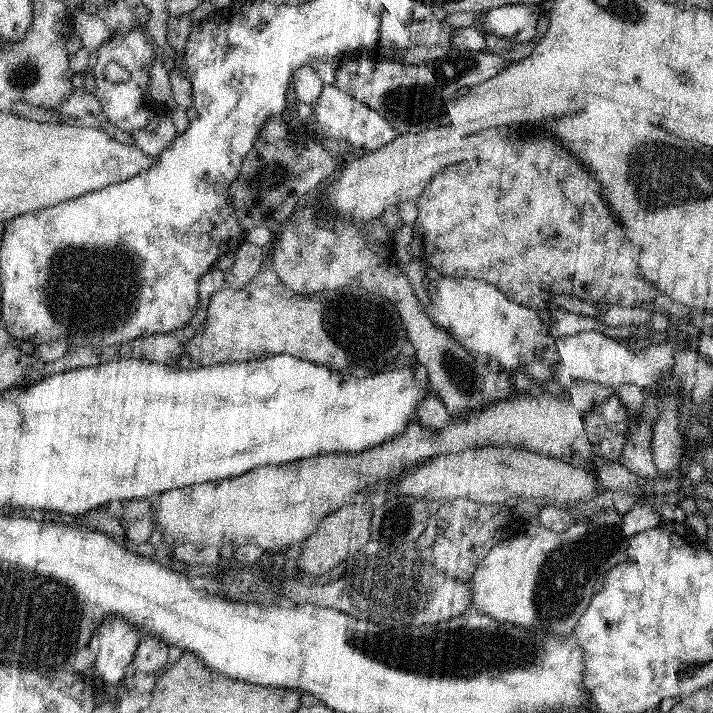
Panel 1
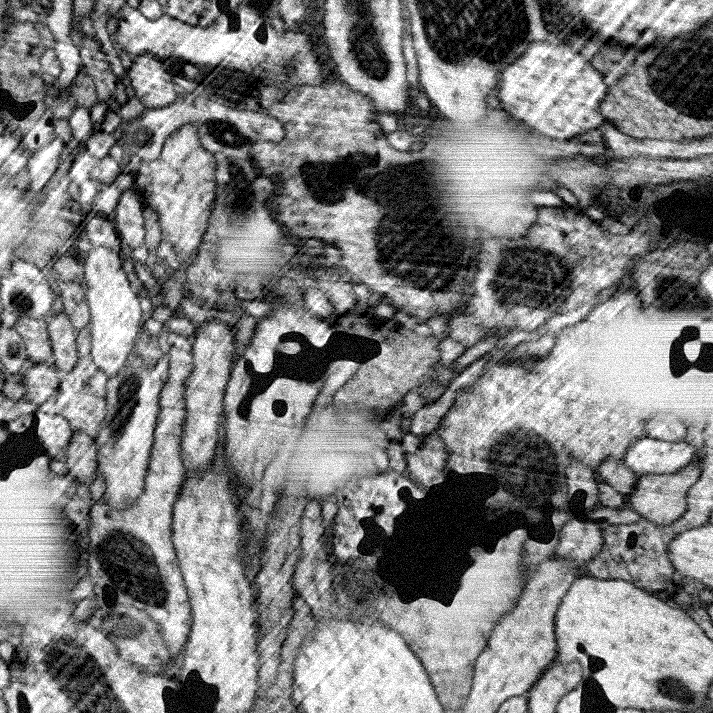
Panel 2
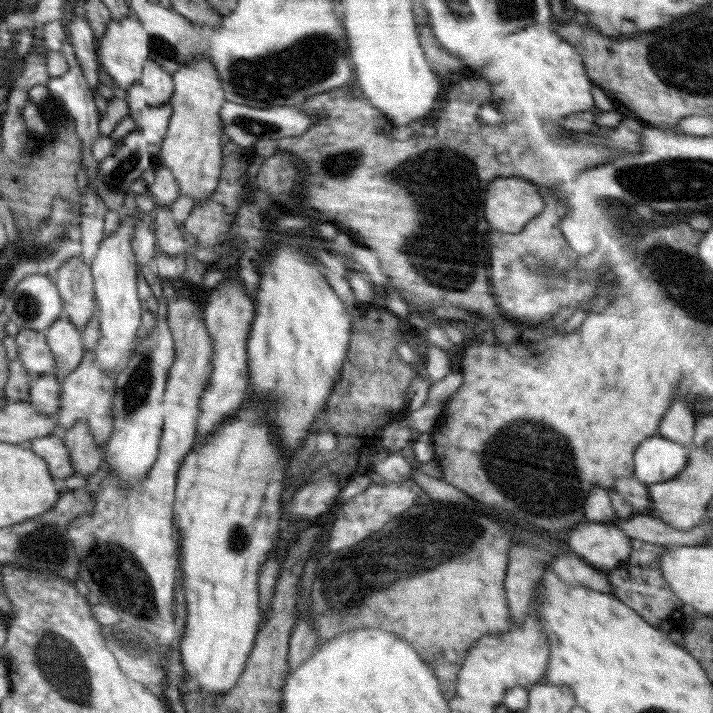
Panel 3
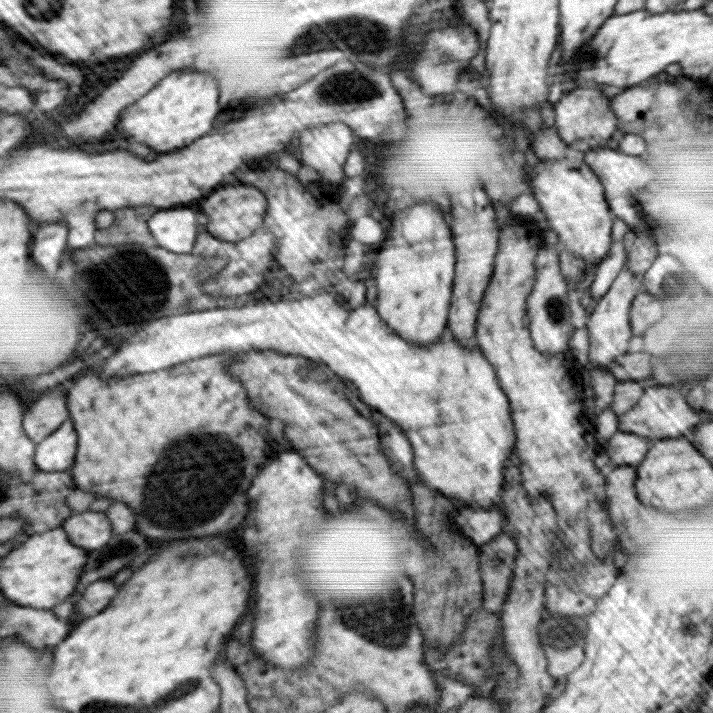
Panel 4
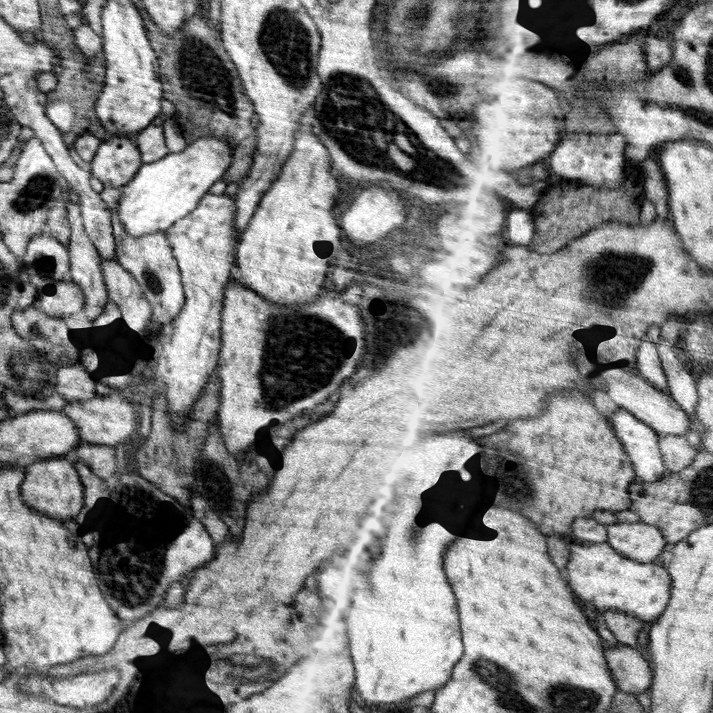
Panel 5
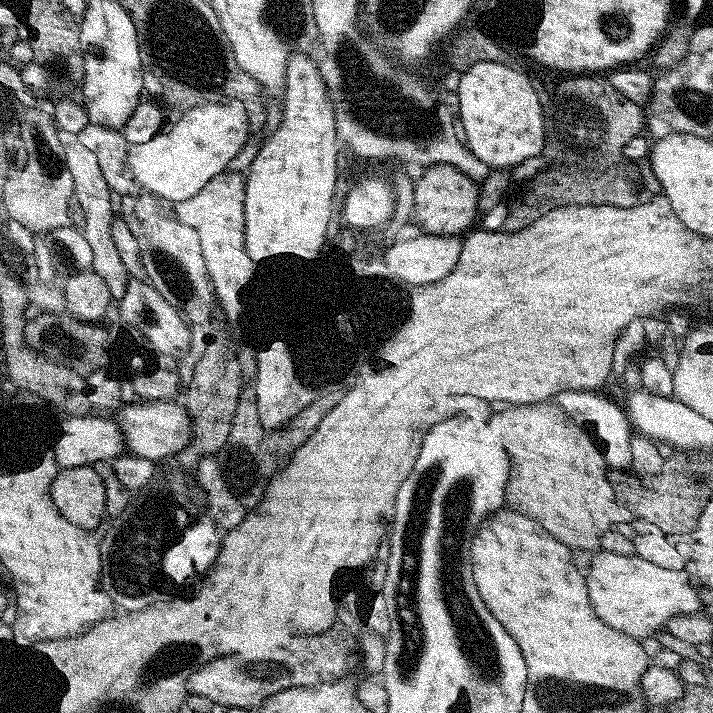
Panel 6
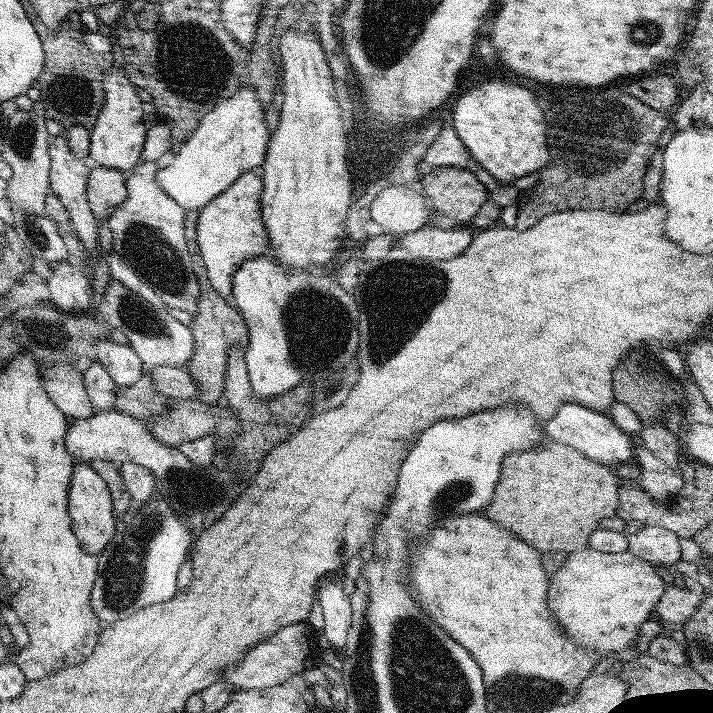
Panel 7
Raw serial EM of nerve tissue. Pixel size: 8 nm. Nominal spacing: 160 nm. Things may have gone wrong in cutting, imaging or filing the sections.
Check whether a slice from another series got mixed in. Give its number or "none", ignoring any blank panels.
1

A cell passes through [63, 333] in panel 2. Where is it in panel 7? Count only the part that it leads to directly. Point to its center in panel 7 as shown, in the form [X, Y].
[70, 289]

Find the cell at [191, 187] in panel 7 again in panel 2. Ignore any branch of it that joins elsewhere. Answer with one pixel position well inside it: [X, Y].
[116, 316]

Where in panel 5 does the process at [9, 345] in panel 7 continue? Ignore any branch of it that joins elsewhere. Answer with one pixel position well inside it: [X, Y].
[52, 339]

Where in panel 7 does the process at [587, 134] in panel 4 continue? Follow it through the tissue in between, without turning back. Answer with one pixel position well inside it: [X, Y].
[106, 188]

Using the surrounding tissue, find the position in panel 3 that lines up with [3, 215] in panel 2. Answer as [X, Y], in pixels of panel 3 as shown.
[10, 218]

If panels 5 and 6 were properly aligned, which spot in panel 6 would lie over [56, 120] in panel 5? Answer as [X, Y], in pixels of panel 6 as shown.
[37, 88]

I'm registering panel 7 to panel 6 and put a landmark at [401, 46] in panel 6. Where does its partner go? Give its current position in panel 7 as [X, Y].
[399, 69]

